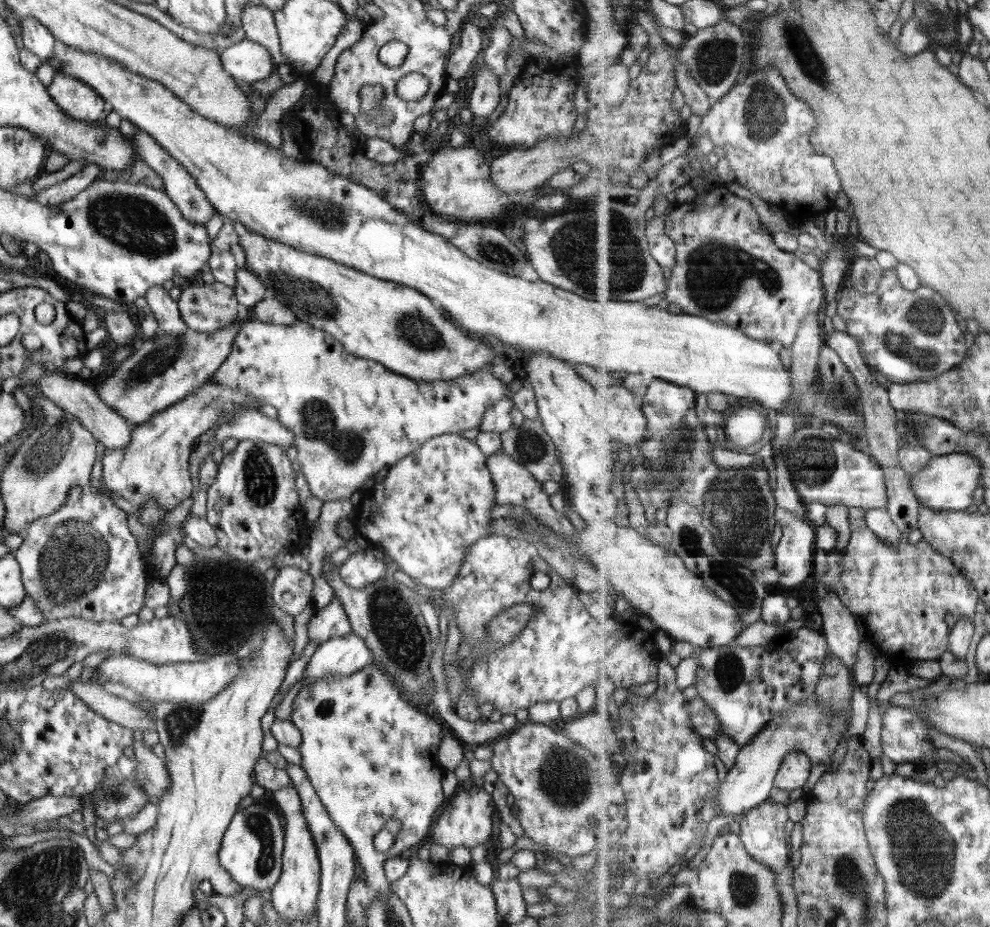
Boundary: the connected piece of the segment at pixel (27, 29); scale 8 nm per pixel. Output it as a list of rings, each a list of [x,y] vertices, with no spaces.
[[[28,17],[22,21],[22,45],[42,59],[47,61],[53,54],[56,39],[38,19]]]

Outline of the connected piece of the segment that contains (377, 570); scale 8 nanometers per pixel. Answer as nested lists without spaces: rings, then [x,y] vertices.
[[[374,546],[352,552],[348,559],[339,566],[340,577],[346,585],[358,590],[366,590],[368,584],[386,576],[387,568],[384,561],[373,554]]]

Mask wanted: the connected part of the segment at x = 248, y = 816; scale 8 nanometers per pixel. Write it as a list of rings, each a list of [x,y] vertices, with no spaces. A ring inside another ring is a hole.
[[[256,801],[237,812],[221,840],[218,862],[242,887],[270,891],[282,872],[284,830],[274,807]]]

